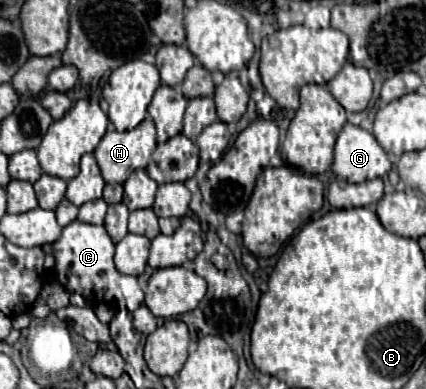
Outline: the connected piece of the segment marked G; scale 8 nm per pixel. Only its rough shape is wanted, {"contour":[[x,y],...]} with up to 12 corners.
{"contour":[[346,123],[332,171],[364,183],[390,171],[370,131]]}

